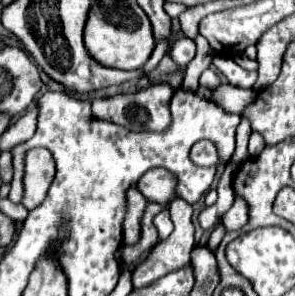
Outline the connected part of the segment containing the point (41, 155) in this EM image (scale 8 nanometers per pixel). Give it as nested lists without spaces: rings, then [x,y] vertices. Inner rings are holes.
[[[31,148],[25,154],[25,176],[23,176],[23,200],[21,204],[31,211],[39,206],[55,178],[55,162],[49,150]]]

